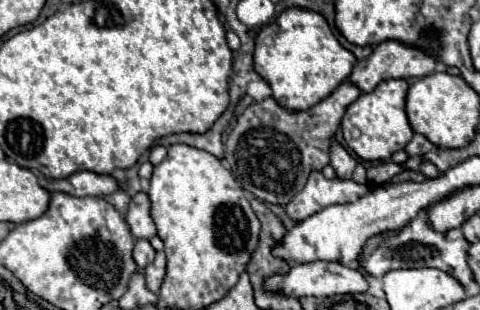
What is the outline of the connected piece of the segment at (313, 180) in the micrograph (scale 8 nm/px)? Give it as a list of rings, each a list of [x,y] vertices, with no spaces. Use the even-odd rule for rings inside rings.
[[[313,171],[305,187],[285,205],[285,213],[293,221],[301,221],[329,205],[353,203],[371,189],[373,187],[367,183],[355,183],[353,179],[325,179],[321,171]]]

